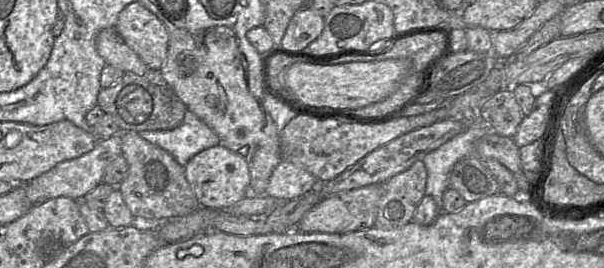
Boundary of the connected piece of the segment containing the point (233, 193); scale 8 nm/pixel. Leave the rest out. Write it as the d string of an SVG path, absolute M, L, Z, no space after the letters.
M222 144L194 155L184 167L184 174L203 208L229 209L250 194L250 173L245 159Z

